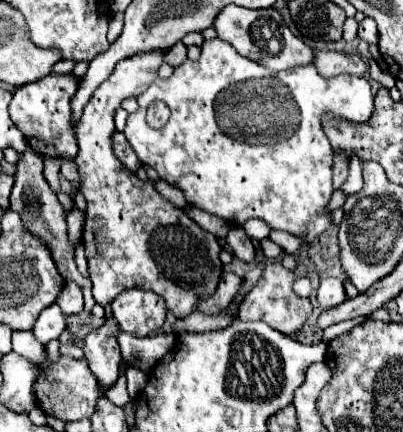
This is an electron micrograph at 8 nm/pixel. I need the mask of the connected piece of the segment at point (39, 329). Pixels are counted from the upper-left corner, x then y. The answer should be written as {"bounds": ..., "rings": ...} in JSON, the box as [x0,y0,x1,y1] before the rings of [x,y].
{"bounds":[32,303,66,345],"rings":[[[54,303],[52,307],[46,307],[38,315],[38,319],[36,319],[34,327],[32,327],[32,333],[42,345],[48,345],[52,339],[58,339],[64,329],[66,329],[66,315]]]}

